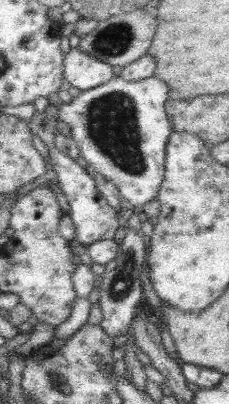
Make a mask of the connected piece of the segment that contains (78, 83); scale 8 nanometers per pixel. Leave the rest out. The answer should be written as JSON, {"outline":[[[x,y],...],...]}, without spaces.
{"outline":[[[77,47],[66,53],[66,82],[80,91],[105,85],[114,78],[114,68],[109,62],[84,53]]]}

